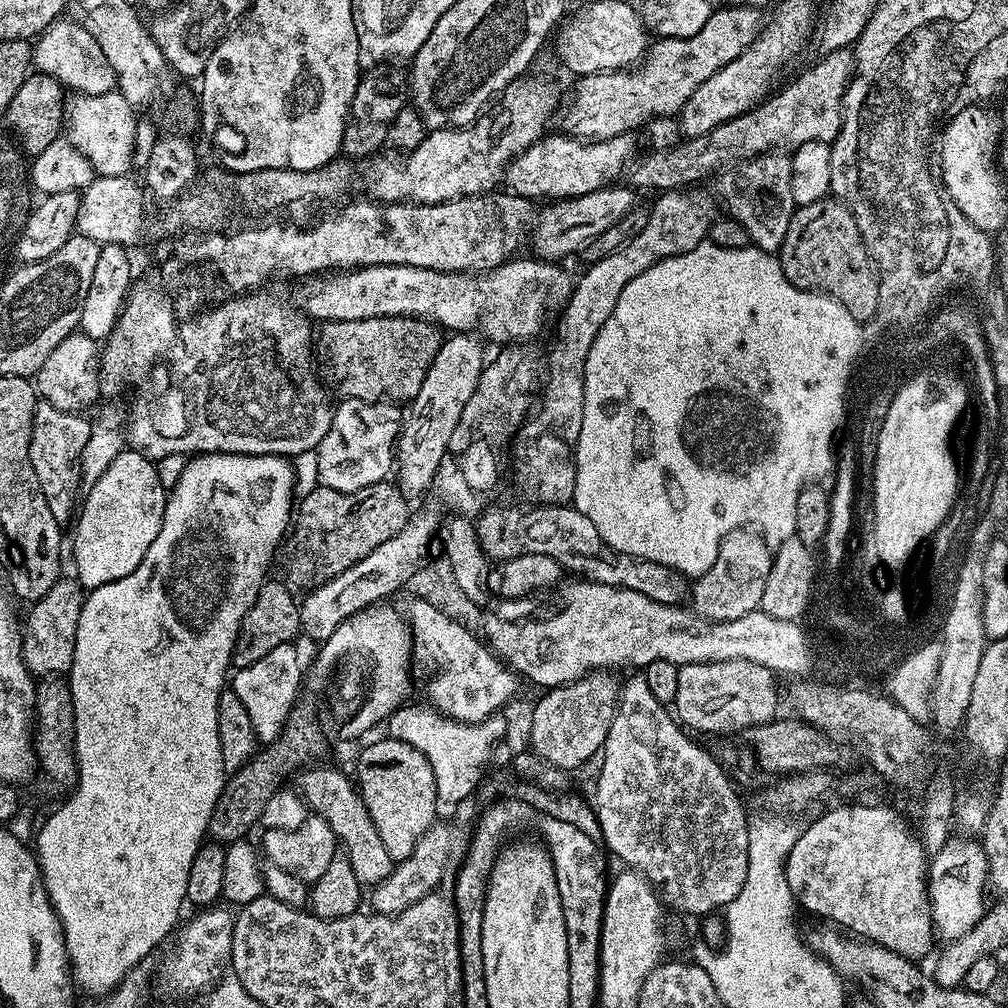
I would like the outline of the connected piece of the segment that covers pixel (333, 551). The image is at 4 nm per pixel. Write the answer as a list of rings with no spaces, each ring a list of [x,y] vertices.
[[[390,480],[374,483],[353,494],[317,485],[298,504],[299,516],[292,532],[294,550],[288,564],[289,580],[298,588],[310,590],[368,556],[376,546],[403,530],[411,514],[406,500],[405,493]]]

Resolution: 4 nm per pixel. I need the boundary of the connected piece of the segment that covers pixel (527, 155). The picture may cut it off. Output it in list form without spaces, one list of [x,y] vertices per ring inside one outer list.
[[[566,134],[555,135],[552,137],[549,135],[547,139],[541,138],[530,145],[525,152],[513,156],[504,171],[502,181],[503,187],[508,187],[505,189],[511,195],[525,196],[533,202],[539,201],[539,196],[549,196],[547,199],[555,202],[590,194],[594,190],[607,188],[613,182],[619,181],[616,179],[619,178],[620,171],[622,176],[626,165],[633,159],[631,140],[633,137],[628,134],[591,142],[581,142]]]

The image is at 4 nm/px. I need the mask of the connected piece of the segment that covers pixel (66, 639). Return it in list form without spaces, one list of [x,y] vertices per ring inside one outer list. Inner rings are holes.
[[[61,578],[50,586],[50,590],[41,600],[35,601],[28,612],[26,635],[22,640],[24,664],[36,678],[50,676],[63,677],[72,671],[74,662],[74,642],[78,634],[78,618],[86,592],[76,578]]]

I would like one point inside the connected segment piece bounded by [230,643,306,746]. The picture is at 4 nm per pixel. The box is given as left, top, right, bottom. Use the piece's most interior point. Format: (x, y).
(268, 689)

